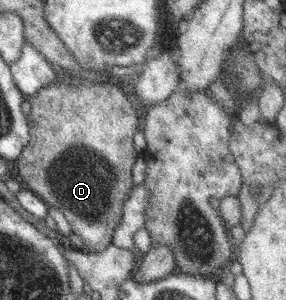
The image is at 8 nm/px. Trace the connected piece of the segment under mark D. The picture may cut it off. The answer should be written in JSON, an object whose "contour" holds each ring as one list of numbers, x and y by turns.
{"contour":[[76,79,73,87,57,82,40,88,29,102,30,139,17,159,17,172,23,179,24,187,65,215,71,230,83,241,86,250,101,252,112,244,115,228,121,222,122,204,130,197,134,187,132,168,139,157,134,147,134,136,139,131,135,100,123,93,121,84,114,86,111,82,99,80,91,83]]}

